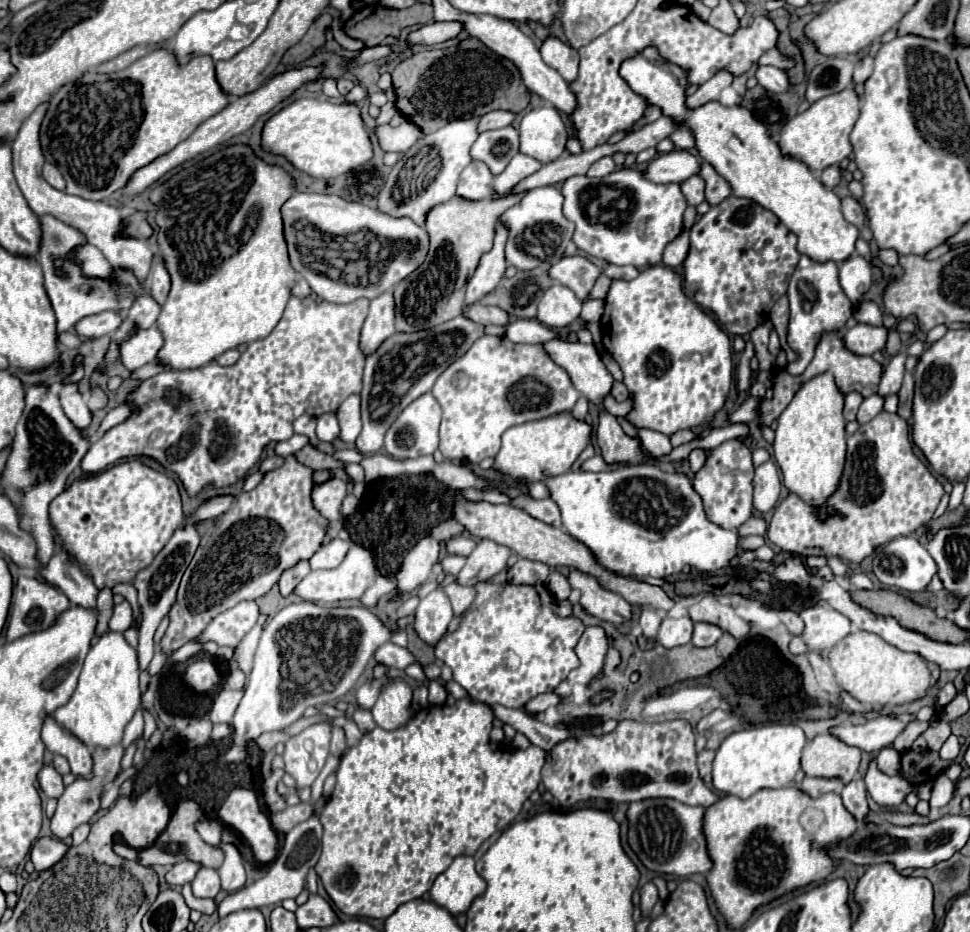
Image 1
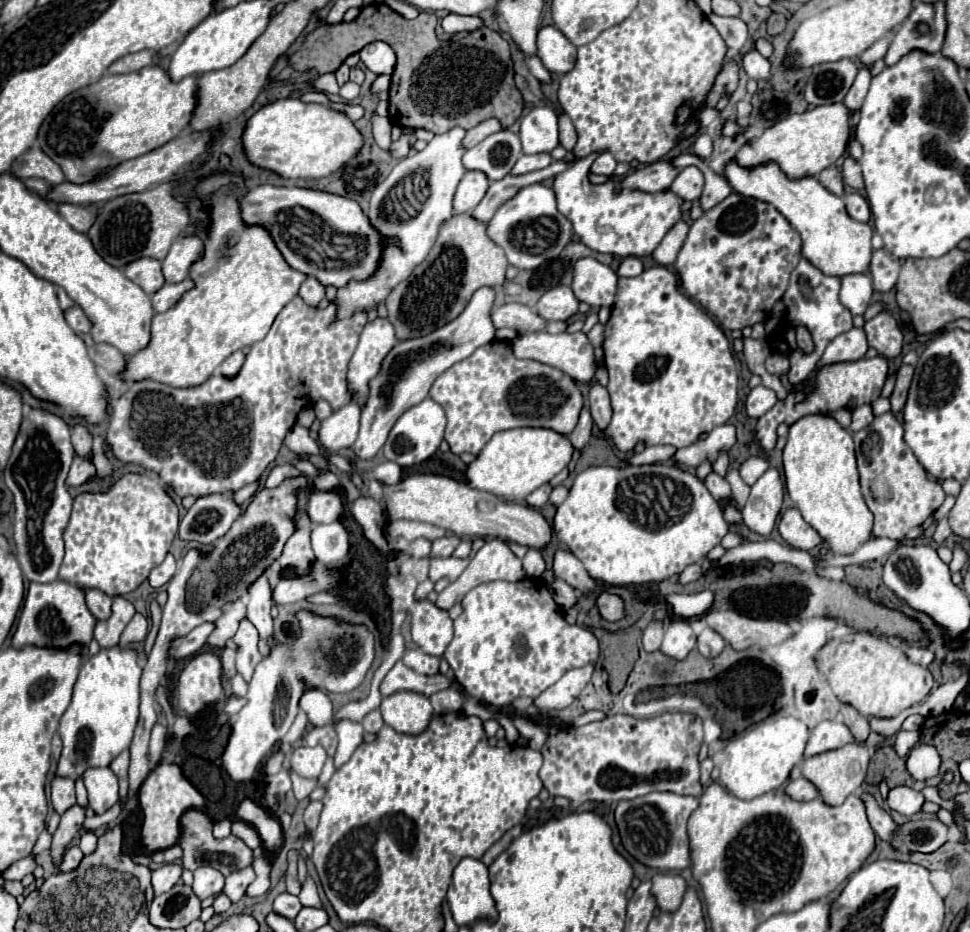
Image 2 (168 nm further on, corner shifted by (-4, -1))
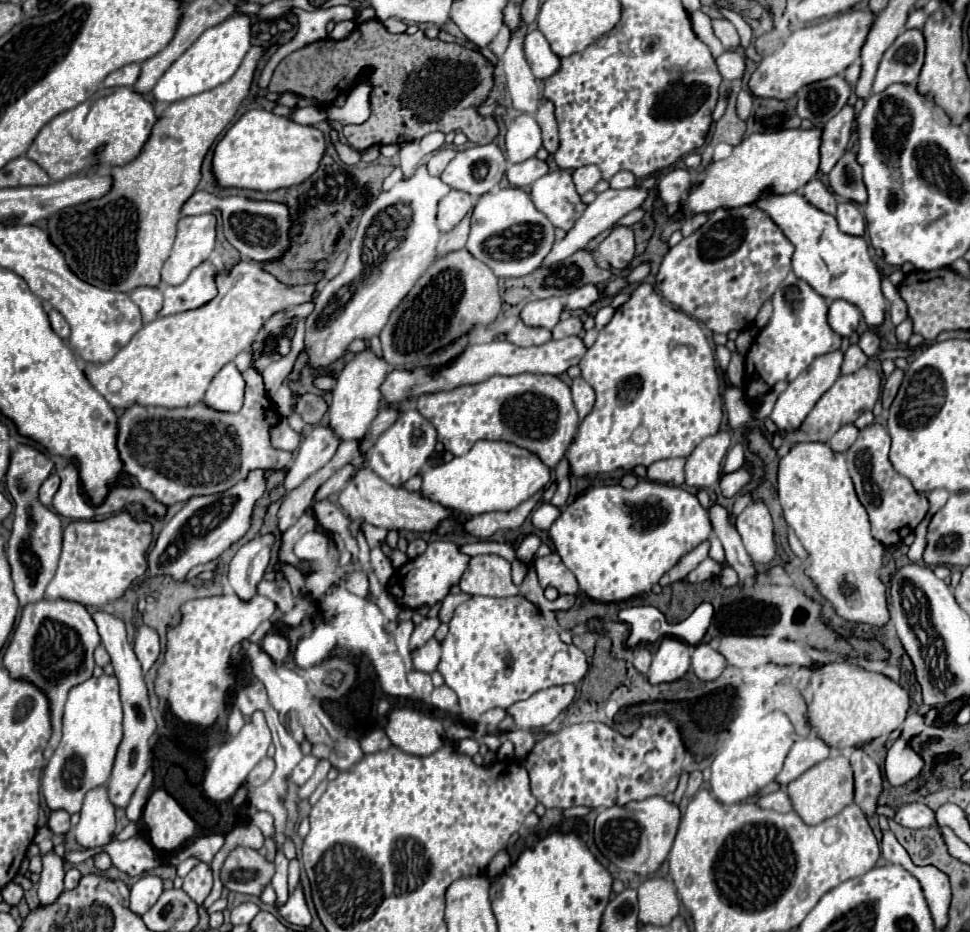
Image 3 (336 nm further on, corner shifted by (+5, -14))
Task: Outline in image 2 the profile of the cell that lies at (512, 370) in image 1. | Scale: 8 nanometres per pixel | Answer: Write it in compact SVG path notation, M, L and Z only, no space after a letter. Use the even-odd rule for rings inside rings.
M492 341L444 371L432 383L430 397L446 411L446 441L456 455L478 455L494 433L514 427L544 427L570 435L584 407L570 375L538 361L516 359L504 341Z

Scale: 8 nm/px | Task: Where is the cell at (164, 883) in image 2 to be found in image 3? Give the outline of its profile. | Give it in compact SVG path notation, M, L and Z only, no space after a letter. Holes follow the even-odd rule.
M141 876L133 886L131 886L131 904L129 908L143 916L155 902L157 898L161 896L163 892L163 880L159 876Z

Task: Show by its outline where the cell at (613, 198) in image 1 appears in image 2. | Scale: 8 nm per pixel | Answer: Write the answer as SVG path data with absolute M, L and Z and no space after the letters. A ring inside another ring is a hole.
M578 159L574 165L570 165L566 171L558 173L554 177L554 193L556 193L556 203L558 203L558 211L570 219L574 233L580 235L582 243L588 245L594 251L600 253L612 253L612 255L620 255L620 257L644 257L644 255L652 255L652 251L658 247L658 243L662 241L662 237L674 227L676 221L680 221L680 197L674 197L674 193L670 191L660 191L660 193L642 193L642 191L630 191L626 193L626 189L618 195L614 195L614 187L618 185L618 181L610 179L604 185L592 185L588 181L588 173L586 173L586 161Z

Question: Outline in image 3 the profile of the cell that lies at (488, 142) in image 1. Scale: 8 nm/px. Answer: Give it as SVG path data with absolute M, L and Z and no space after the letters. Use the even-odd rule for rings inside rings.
M485 144L461 150L445 168L441 180L455 190L469 192L471 196L481 196L499 188L505 170L507 160L499 146Z

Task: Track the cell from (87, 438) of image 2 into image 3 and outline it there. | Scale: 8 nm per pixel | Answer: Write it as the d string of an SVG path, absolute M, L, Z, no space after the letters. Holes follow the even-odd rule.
M69 462L59 470L59 476L61 476L61 488L53 498L53 510L71 520L91 520L95 516L95 510L81 488L77 466Z

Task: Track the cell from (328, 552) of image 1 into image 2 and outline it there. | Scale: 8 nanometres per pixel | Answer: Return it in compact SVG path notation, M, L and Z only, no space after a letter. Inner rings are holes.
M342 523L314 525L312 529L312 549L318 561L326 565L340 565L350 549L348 533Z

